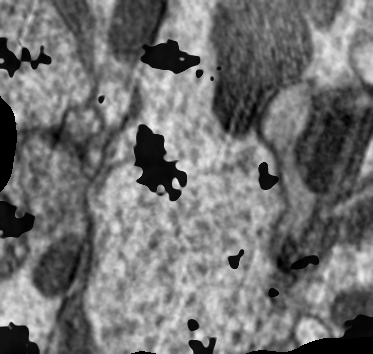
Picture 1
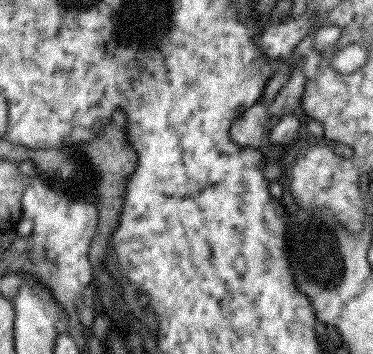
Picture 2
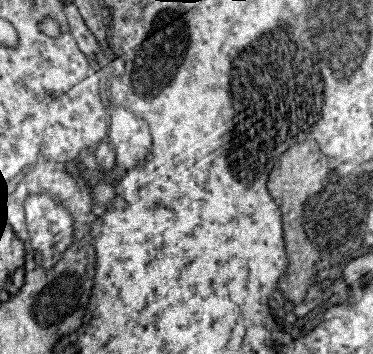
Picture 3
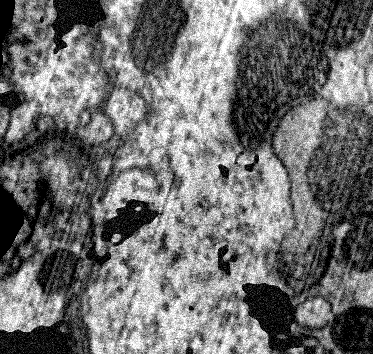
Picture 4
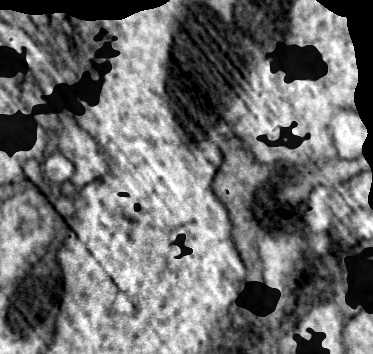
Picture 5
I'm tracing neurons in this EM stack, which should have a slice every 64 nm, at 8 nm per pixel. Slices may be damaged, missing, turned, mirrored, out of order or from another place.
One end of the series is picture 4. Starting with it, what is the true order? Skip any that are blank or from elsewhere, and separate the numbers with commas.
4, 1, 3, 5, 2

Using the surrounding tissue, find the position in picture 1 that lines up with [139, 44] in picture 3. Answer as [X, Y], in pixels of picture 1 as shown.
[116, 2]

